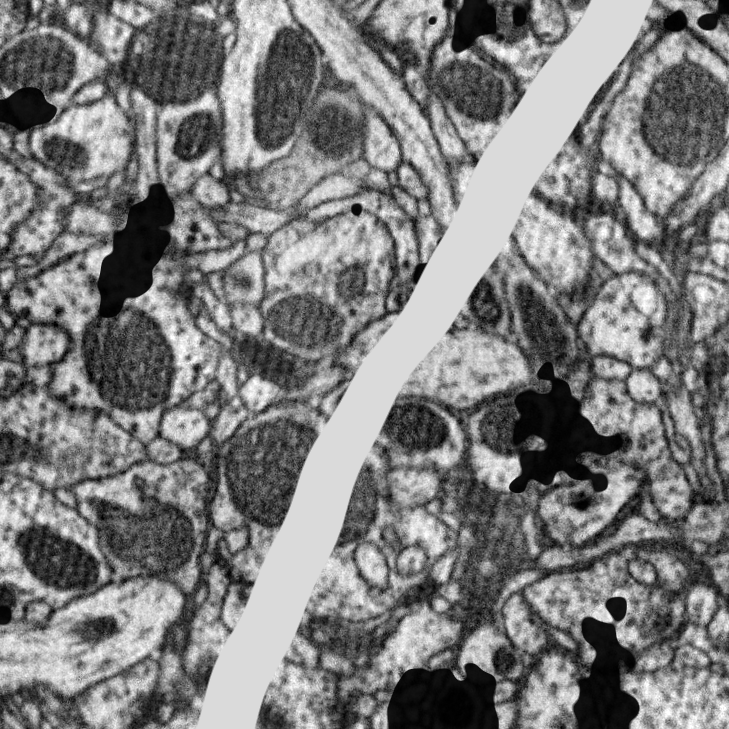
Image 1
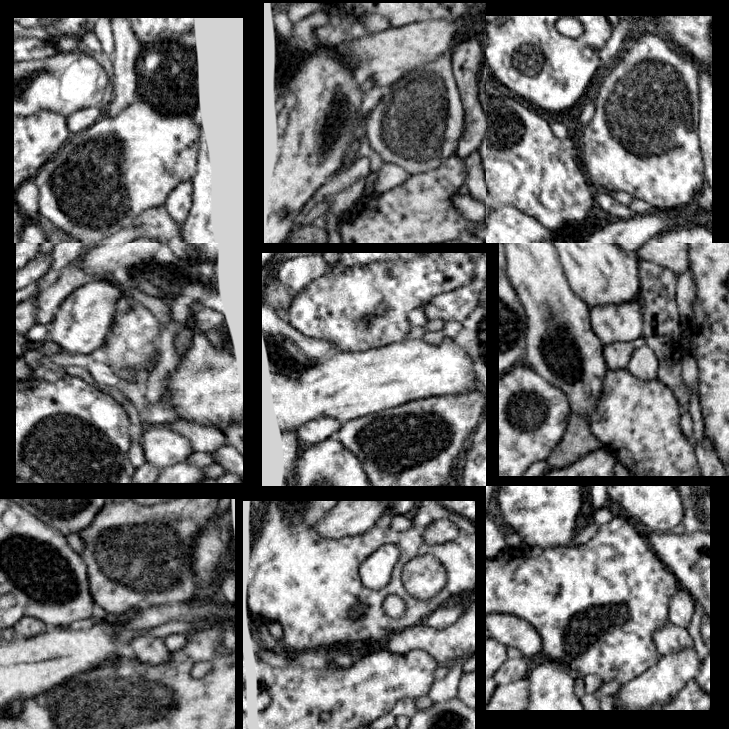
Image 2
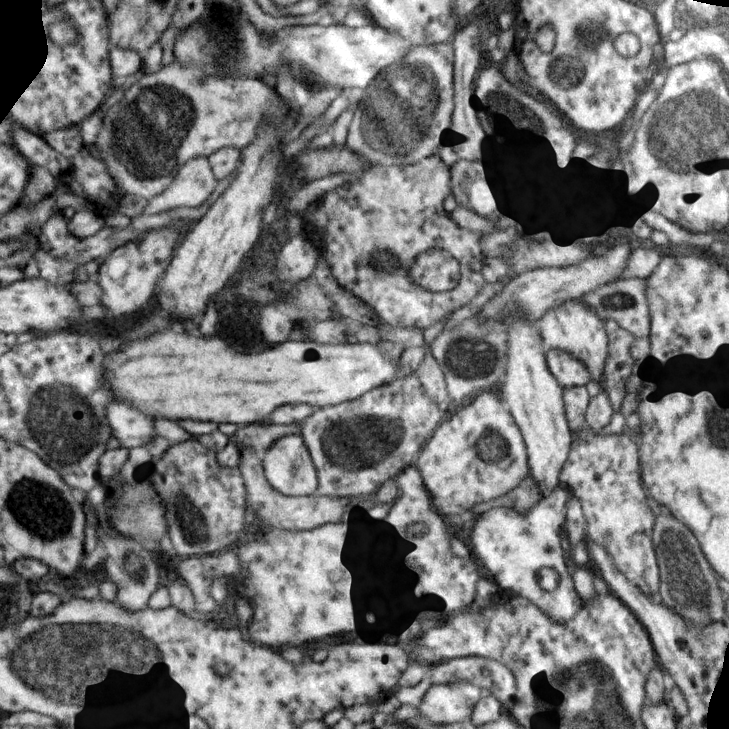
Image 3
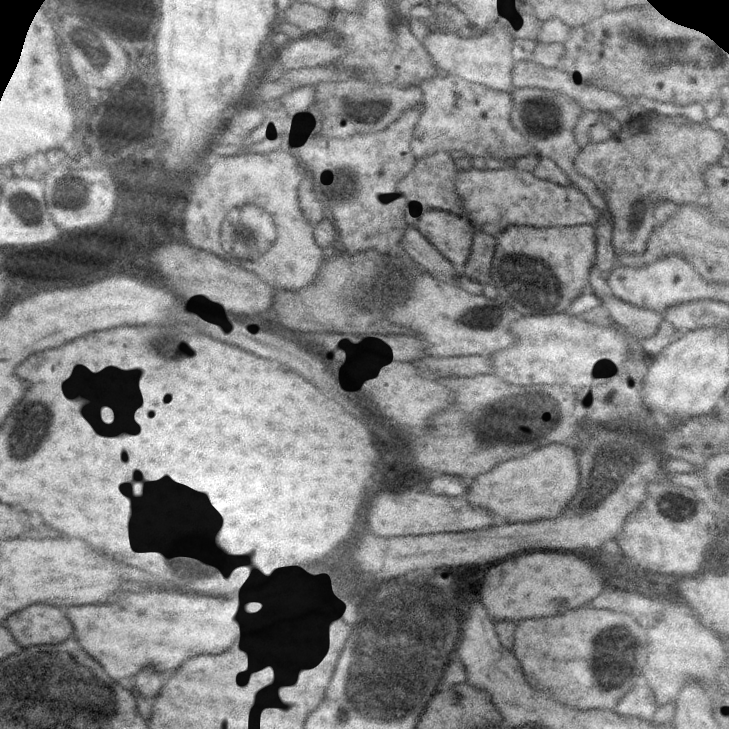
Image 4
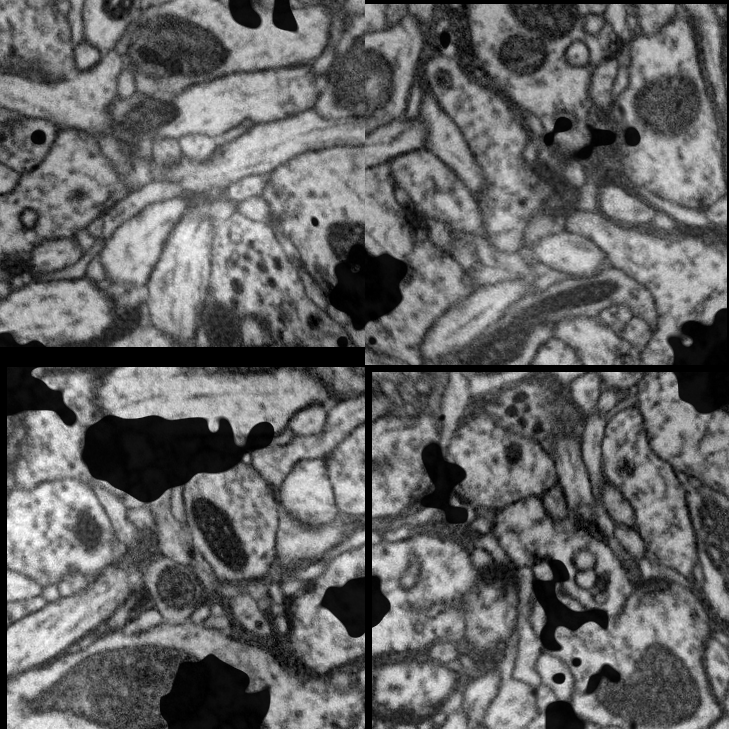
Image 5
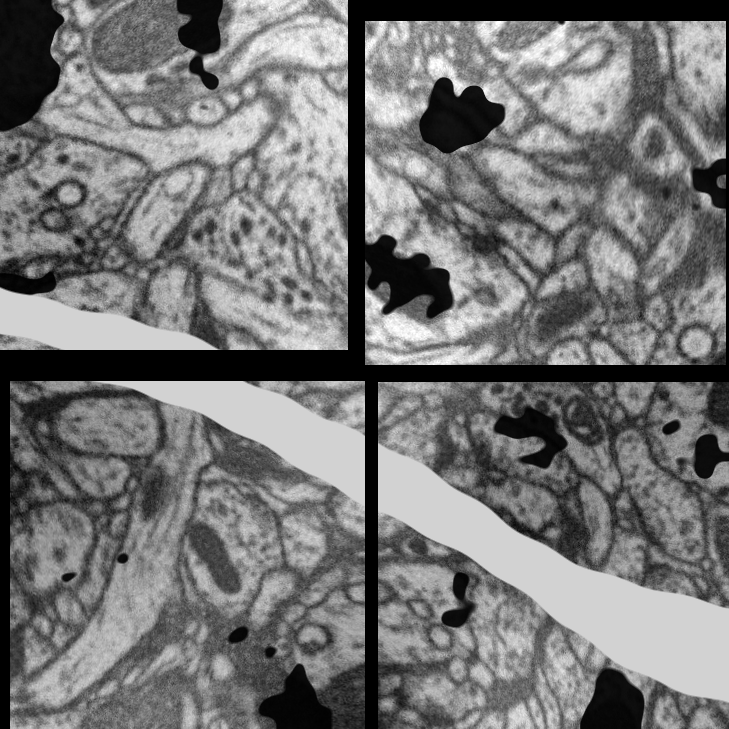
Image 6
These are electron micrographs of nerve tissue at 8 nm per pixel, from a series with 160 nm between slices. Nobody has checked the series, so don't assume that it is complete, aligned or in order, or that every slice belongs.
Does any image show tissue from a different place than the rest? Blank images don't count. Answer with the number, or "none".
4

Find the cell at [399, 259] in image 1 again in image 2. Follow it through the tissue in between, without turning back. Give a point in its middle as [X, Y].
[417, 213]

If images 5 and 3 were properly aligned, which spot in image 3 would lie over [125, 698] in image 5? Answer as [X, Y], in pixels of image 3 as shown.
[68, 672]

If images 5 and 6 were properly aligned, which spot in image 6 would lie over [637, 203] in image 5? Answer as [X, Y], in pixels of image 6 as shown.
[660, 138]

